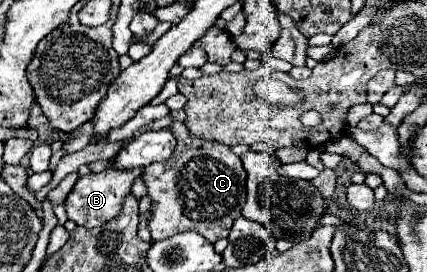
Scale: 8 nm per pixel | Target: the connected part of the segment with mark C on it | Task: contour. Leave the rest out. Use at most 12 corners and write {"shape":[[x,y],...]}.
{"shape":[[172,123],[142,173],[154,241],[228,237],[246,171],[228,145]]}

